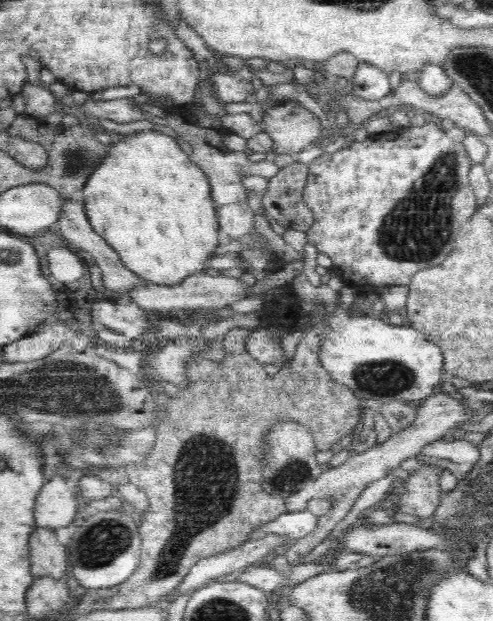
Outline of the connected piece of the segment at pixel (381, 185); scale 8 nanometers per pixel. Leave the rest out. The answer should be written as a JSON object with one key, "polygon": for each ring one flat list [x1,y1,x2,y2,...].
{"polygon":[[433,120,427,121,421,128,411,128,411,130,398,128,397,132,393,130,380,133,376,137,366,137,361,142,347,143,345,148,341,147,334,153,321,155,309,164,307,182,302,192,305,205,314,216,313,224,309,230,306,230,308,244,312,244,319,253,328,256,344,286,355,288,357,292,365,292,367,286,408,285,414,274,430,266,438,265,447,258,447,255,455,248,455,238,457,238,459,230,462,229,462,224,467,222,477,211,475,193,468,180,471,166,473,166,473,162,468,157,465,147,461,146,459,142,451,140,443,130,439,130,437,122]]}

